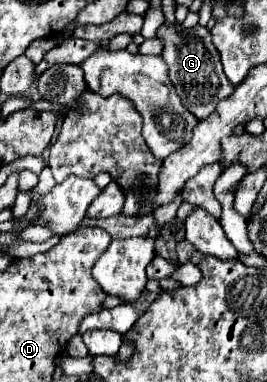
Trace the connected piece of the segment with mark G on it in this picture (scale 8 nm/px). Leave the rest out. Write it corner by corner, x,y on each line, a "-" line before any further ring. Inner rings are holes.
174,20
172,24
162,22
162,26
156,30
156,38
164,44
162,58
168,64
168,76
172,78
176,94
198,120
208,118
208,114
212,114
216,108
216,102
220,102
220,98
228,98
228,94
234,90
222,70
220,54
212,44
210,30
200,24
184,30
182,22

